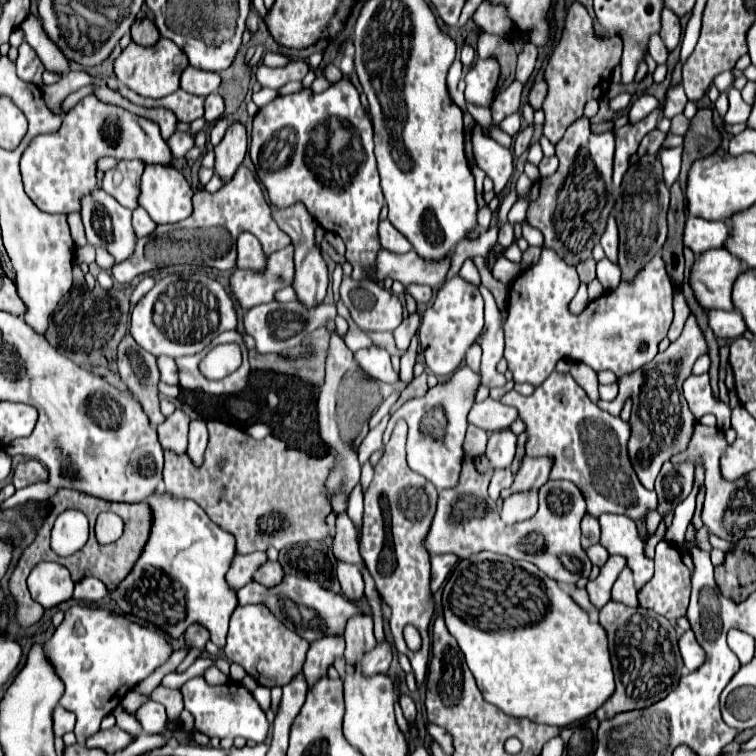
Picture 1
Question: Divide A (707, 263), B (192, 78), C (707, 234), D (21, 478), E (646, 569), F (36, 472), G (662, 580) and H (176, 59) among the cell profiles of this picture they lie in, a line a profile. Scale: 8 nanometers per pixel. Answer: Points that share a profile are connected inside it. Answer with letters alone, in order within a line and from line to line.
A
B
C
D F
E
G
H

